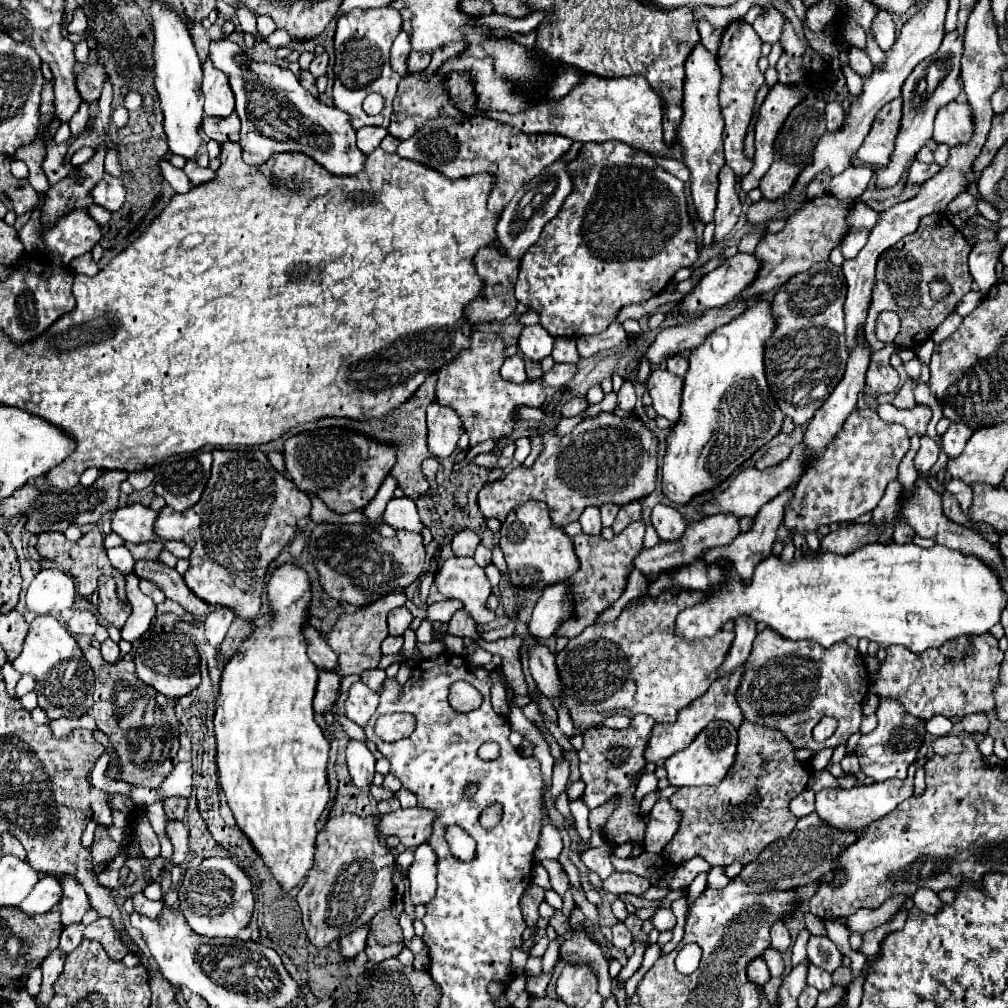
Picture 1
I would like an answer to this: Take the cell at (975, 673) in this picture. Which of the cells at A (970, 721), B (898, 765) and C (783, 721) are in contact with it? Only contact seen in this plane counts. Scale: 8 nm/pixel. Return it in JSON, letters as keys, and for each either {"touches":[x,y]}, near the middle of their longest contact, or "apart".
{"A":{"touches":[970,713]},"B":{"touches":[904,708]},"C":{"touches":[868,684]}}

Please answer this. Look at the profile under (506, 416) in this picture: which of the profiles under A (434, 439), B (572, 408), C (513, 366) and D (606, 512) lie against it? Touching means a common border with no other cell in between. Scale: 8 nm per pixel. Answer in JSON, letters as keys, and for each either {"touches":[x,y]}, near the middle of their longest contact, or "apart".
{"A":{"touches":[453,409]},"B":"apart","C":{"touches":[508,380]},"D":"apart"}

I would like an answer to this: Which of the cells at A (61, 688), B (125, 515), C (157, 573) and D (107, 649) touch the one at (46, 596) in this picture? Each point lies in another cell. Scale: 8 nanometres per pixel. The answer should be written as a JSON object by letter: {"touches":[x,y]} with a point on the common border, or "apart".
{"A":{"touches":[48,614]},"B":"apart","C":"apart","D":"apart"}

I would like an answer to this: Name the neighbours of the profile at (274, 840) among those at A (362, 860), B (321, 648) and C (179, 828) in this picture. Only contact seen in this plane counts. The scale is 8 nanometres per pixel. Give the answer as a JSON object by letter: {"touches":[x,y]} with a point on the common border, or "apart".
{"A":{"touches":[313,866]},"B":{"touches":[306,647]},"C":"apart"}

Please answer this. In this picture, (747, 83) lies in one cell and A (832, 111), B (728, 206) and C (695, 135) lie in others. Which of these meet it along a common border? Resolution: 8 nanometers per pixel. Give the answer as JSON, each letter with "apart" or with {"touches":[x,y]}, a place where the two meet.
{"A":"apart","B":{"touches":[732,170]},"C":{"touches":[720,109]}}

